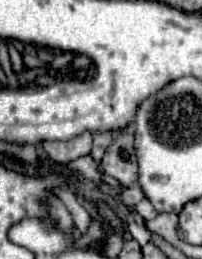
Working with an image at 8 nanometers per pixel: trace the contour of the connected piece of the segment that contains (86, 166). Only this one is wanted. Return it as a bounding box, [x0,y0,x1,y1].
[68,155,120,189]

